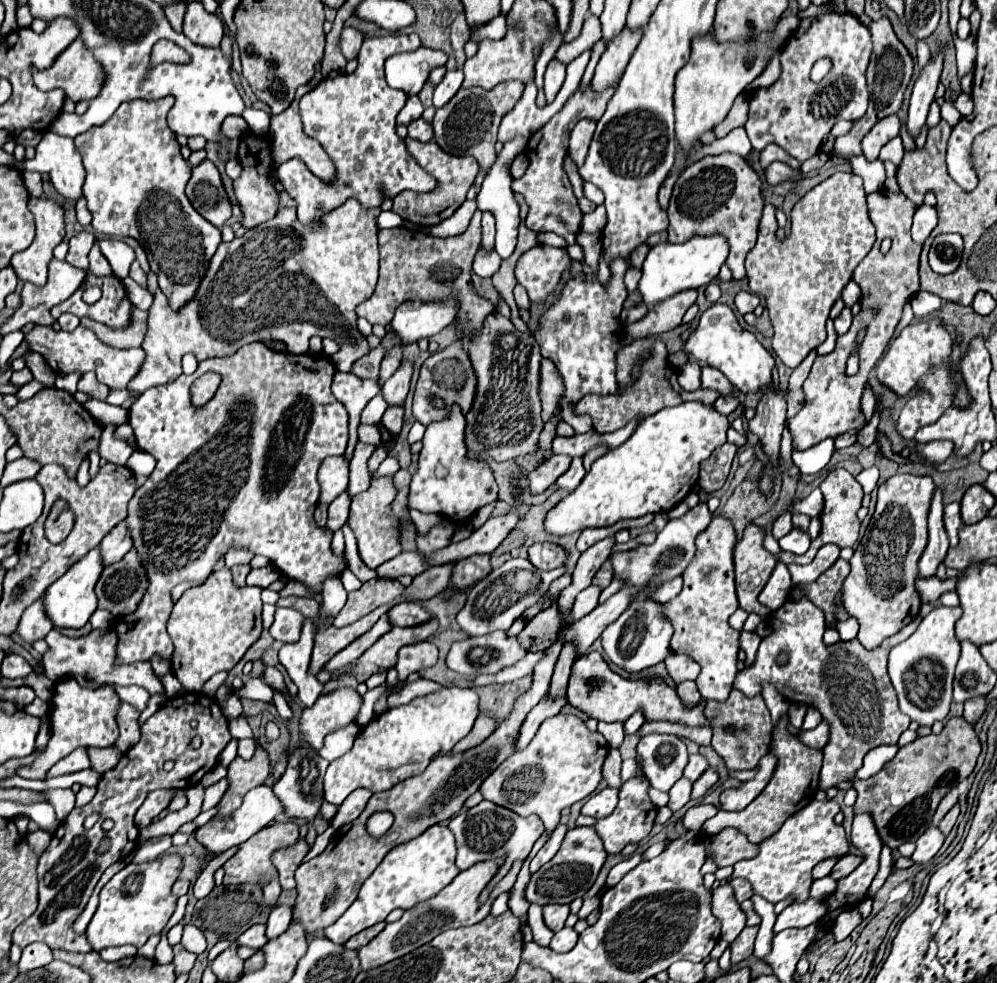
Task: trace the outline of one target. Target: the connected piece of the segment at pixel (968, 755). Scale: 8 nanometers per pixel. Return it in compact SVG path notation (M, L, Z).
M953 717L939 735L929 733L901 747L897 755L871 779L853 781L853 787L859 793L857 803L853 805L855 815L871 815L883 843L893 851L907 841L917 841L929 829L941 799L959 781L973 773L979 753L981 745L973 727L963 717Z

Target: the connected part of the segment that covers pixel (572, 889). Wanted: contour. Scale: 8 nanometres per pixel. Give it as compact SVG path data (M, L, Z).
M593 827L569 829L555 857L549 863L545 863L537 873L531 875L531 881L527 885L527 901L537 905L549 905L549 903L571 903L573 899L583 897L595 883L605 859L607 851L603 849L603 843Z

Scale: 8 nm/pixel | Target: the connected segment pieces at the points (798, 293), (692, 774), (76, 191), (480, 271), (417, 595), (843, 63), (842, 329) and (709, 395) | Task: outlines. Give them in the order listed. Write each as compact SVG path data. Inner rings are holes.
M831 175L795 203L791 211L791 233L783 241L776 237L777 207L767 203L763 209L757 245L749 251L745 263L747 279L749 289L765 297L765 307L775 329L773 349L789 369L799 367L809 351L825 341L825 323L833 303L841 297L845 285L851 281L853 269L877 239L867 215L865 197L867 193L859 175Z
M689 755L689 763L687 763L687 767L685 767L685 777L687 777L689 781L697 781L697 779L705 773L707 767L709 767L709 765L707 765L707 761L705 761L703 755Z
M47 131L37 145L37 155L33 159L23 159L23 169L49 173L57 193L67 201L77 203L83 197L85 169L71 137Z
M479 248L473 262L473 273L480 277L491 277L501 265L502 258L495 250L490 252Z
M445 563L445 565L437 565L437 567L423 571L409 585L409 595L405 595L405 599L421 601L421 599L429 599L429 597L437 595L451 583L453 567L455 567L455 563Z
M831 13L803 19L801 27L787 39L781 53L781 77L767 89L759 89L749 99L749 121L745 123L753 149L761 151L767 143L779 143L799 163L819 153L823 139L831 127L841 121L857 121L865 115L869 91L865 69L871 57L869 29L851 13ZM831 57L831 73L819 81L811 81L811 67L817 59Z
M843 311L837 319L835 319L835 331L837 331L837 335L843 335L843 333L847 333L849 331L849 327L851 327L851 311Z
M701 389L701 391L695 391L695 393L687 393L687 401L701 401L703 405L711 405L719 395L715 391L707 391L707 389Z

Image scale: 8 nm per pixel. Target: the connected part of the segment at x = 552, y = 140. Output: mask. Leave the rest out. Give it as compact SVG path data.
M587 89L585 93L581 91L573 93L565 103L565 107L557 115L553 115L551 121L545 123L535 135L531 135L527 143L527 157L529 157L527 173L521 179L513 181L513 191L521 193L529 205L529 213L525 221L527 227L533 231L553 231L561 235L569 247L577 243L577 233L583 221L583 211L579 209L577 197L573 195L573 187L563 169L563 157L569 147L569 133L575 127L575 123L583 117L599 119L605 113L607 101L611 99L613 91L615 89L609 89L603 91L601 95L593 95L591 89Z

